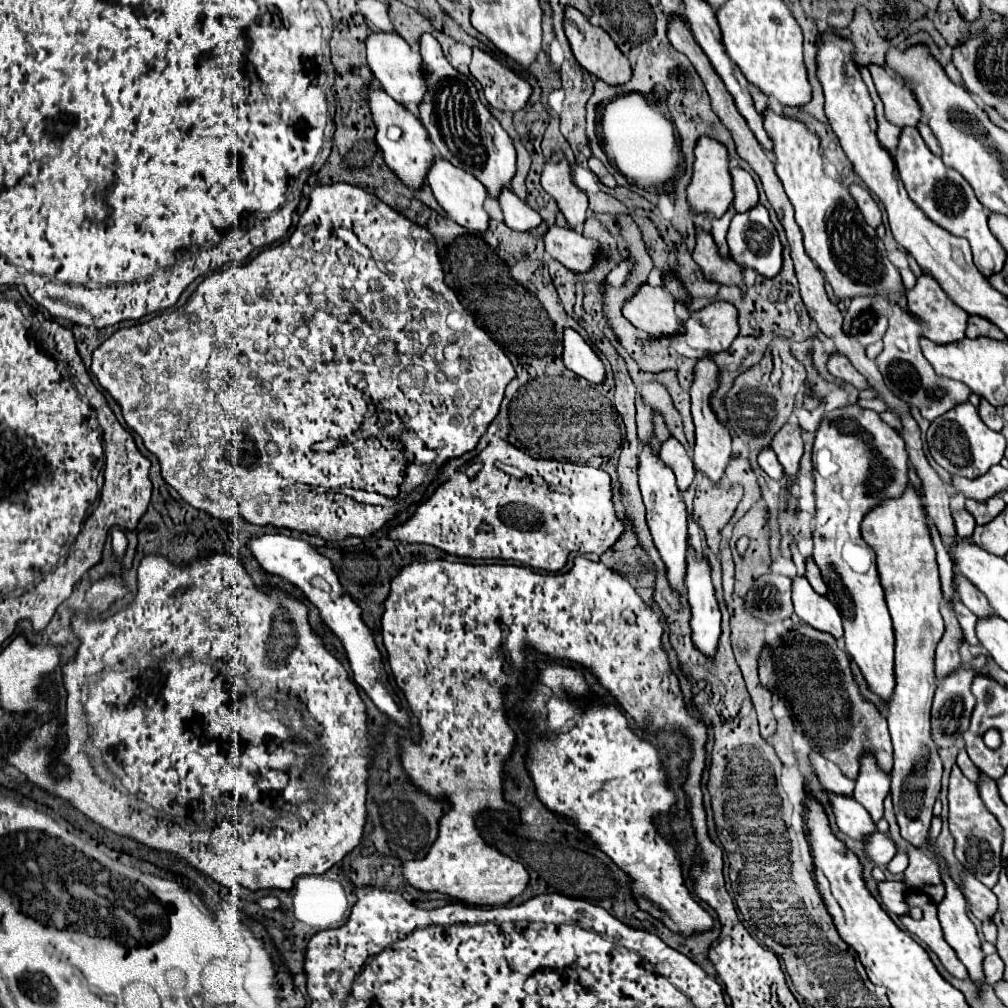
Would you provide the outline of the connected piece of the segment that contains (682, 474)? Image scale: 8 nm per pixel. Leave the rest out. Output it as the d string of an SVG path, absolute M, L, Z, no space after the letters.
M670 437L666 443L662 443L660 447L660 459L674 469L676 479L678 479L678 489L686 491L690 487L690 483L694 481L694 463L688 457L686 449L680 445L678 439Z

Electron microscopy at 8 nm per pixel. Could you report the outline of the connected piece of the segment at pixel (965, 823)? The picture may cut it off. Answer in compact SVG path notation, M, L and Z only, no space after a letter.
M958 765L952 767L950 785L948 785L948 825L956 841L954 853L968 873L972 873L986 887L994 887L1000 873L1000 847L1002 847L1002 827L996 817L984 807L976 783L966 779Z

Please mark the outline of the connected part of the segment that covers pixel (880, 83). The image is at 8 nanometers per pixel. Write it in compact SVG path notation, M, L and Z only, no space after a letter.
M870 65L868 71L872 73L878 95L884 103L886 119L898 127L914 127L922 119L922 111L914 93L880 65Z

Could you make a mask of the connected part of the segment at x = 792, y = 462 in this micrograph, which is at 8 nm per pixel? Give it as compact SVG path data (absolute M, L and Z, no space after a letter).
M790 419L774 437L772 449L778 455L778 461L784 467L784 473L788 479L796 479L798 467L800 467L800 457L804 453L804 443L800 437L802 429L796 419Z

